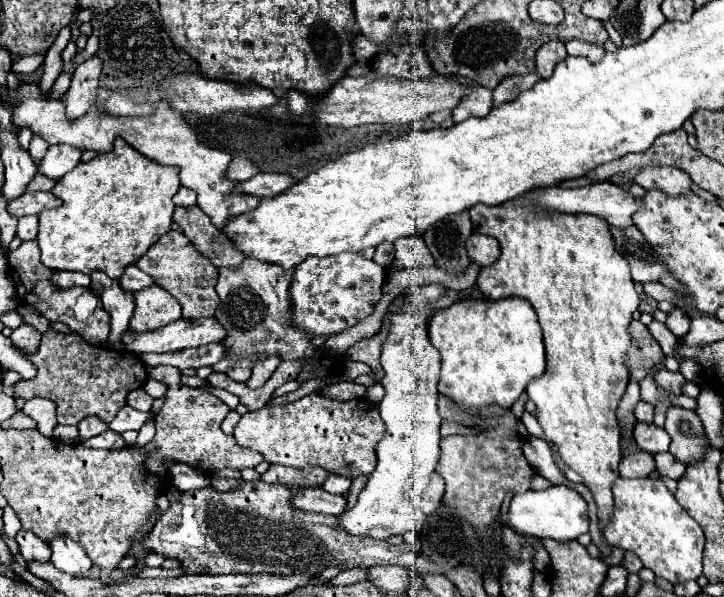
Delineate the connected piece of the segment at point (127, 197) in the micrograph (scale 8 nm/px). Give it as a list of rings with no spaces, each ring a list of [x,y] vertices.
[[[124,138],[114,140],[110,152],[102,152],[90,162],[80,162],[72,172],[64,174],[52,192],[62,198],[62,206],[54,210],[40,212],[40,232],[38,244],[42,250],[42,262],[52,270],[76,270],[90,274],[92,270],[102,270],[110,278],[118,278],[126,266],[134,264],[146,250],[158,242],[162,234],[172,228],[174,202],[172,196],[180,188],[178,168],[158,164],[142,154],[138,154]]]

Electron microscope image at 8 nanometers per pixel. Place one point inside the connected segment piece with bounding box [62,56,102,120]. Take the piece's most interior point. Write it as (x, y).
(77, 99)

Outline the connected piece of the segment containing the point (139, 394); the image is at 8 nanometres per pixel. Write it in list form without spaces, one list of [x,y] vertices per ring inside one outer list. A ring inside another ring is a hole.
[[[142,388],[132,390],[132,392],[128,394],[128,406],[136,408],[136,410],[148,412],[148,410],[152,408],[152,402],[154,402],[154,398],[152,398],[152,396],[148,396],[148,394],[146,394]]]

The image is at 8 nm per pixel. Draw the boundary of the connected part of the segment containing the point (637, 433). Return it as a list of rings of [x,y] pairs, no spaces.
[[[636,424],[634,426],[634,440],[636,444],[650,454],[666,452],[670,446],[670,436],[664,428],[658,428],[654,424]]]

